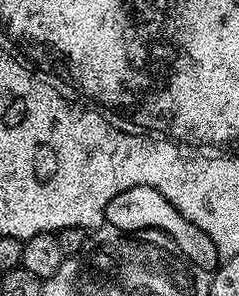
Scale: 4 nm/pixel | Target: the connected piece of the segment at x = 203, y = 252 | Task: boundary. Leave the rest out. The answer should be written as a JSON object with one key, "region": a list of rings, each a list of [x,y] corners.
{"region":[[[141,187],[129,188],[121,194],[114,196],[106,204],[104,213],[106,224],[117,227],[128,235],[137,235],[147,229],[163,231],[171,240],[175,241],[174,248],[179,255],[190,262],[192,268],[200,269],[209,274],[214,274],[221,264],[221,258],[217,247],[213,244],[207,232],[202,231],[196,224],[189,223],[187,219],[160,192],[155,188]]]}

